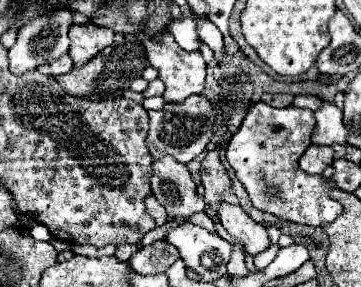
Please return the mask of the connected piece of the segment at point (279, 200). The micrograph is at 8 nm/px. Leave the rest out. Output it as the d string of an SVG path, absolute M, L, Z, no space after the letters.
M256 103L238 133L226 145L226 159L236 171L236 177L246 187L250 201L256 209L272 213L280 219L304 225L326 225L342 213L342 205L330 197L336 189L334 181L326 181L320 175L304 173L298 167L298 159L310 145L310 135L316 125L310 109L298 107L268 107Z

